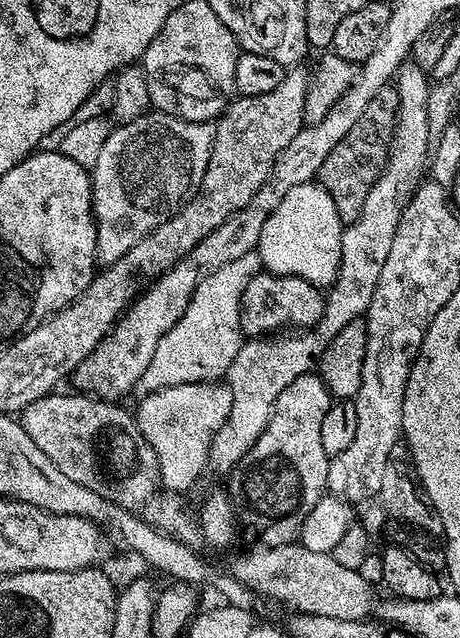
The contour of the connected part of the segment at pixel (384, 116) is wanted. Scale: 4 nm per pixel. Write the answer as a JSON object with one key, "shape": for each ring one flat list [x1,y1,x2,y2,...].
{"shape":[[396,85,379,88,379,92,375,92,375,96,367,104,367,109,359,115,359,120,355,120,351,132,347,132,347,136,343,136,343,140,339,140,339,144,335,144,331,152,327,152,327,160,323,160,319,181,335,200,335,212,339,212,339,220,343,224,359,220,359,212,363,208,363,200,367,200,367,192,371,192,389,161,398,112,399,92]]}

